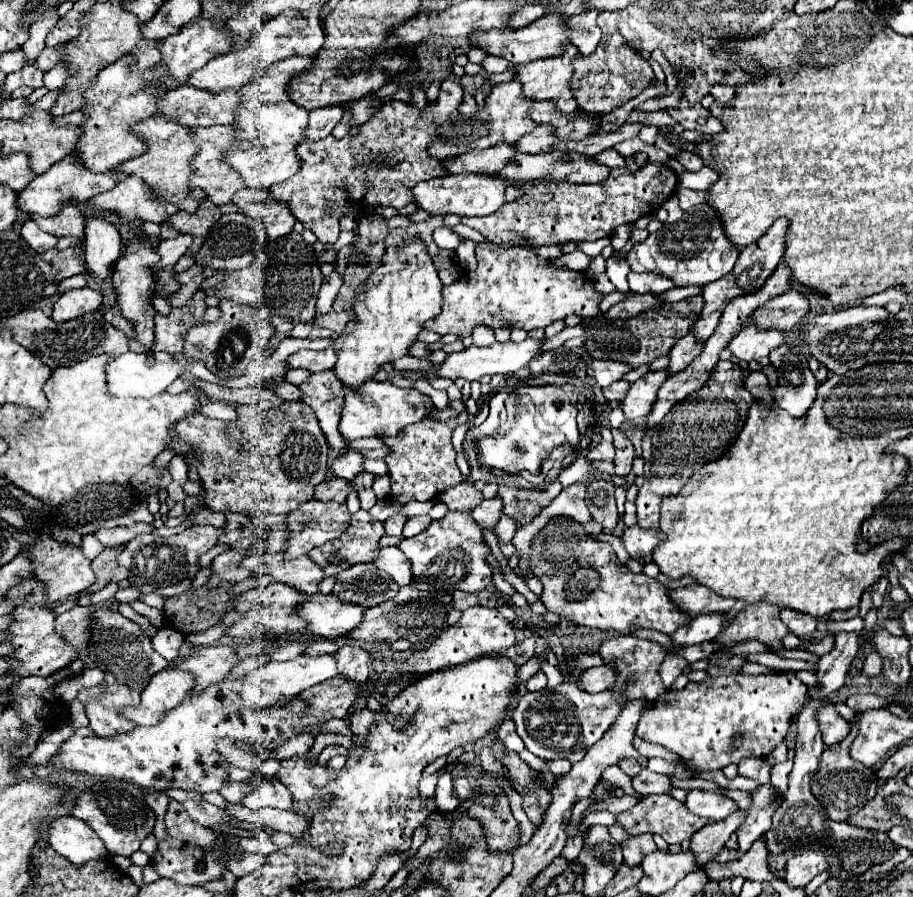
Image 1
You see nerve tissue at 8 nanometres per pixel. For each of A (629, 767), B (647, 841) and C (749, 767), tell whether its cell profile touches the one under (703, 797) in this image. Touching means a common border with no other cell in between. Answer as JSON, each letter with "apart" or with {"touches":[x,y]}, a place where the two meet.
{"A":"apart","B":"apart","C":"apart"}

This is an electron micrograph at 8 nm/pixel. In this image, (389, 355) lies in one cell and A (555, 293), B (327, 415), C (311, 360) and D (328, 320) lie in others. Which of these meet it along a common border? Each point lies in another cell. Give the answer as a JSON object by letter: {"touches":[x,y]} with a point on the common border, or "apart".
{"A":{"touches":[440,309]},"B":{"touches":[339,379]},"C":{"touches":[336,356]},"D":{"touches":[348,323]}}

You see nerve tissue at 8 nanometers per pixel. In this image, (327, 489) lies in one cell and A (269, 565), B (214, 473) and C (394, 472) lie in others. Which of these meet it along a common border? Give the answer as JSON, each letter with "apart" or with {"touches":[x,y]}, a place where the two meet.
{"A":"apart","B":{"touches":[319,484]},"C":"apart"}

